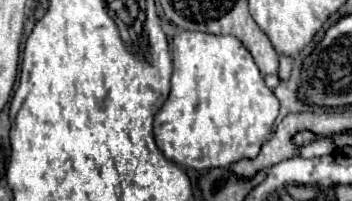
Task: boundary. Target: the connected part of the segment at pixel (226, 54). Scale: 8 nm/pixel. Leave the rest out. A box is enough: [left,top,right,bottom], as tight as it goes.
[154,30,278,170]

